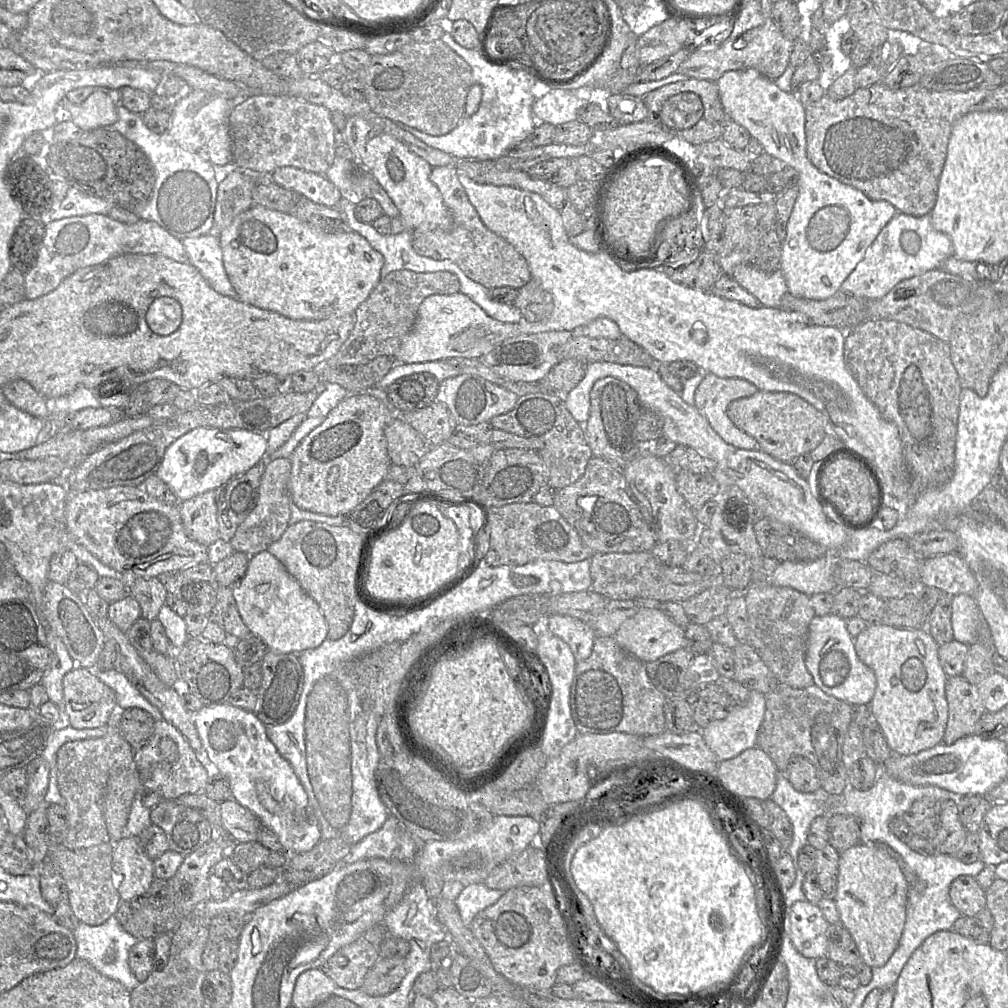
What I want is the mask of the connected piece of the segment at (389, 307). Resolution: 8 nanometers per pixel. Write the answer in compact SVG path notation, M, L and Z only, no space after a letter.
M397 270L381 278L368 298L354 312L355 324L347 340L338 352L326 361L328 366L362 365L379 356L394 357L402 340L412 329L421 303L431 295L452 295L460 290L457 276L448 271L416 273L410 270Z

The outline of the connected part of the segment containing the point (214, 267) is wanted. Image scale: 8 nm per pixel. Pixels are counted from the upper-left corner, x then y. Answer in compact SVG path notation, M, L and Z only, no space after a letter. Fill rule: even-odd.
M217 233L182 240L189 262L205 278L211 288L221 295L239 299L223 265L222 250Z

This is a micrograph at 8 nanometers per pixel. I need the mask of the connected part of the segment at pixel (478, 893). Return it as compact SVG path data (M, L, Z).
M483 882L464 886L454 900L463 924L469 927L480 911L496 903L504 893L503 890L488 888Z

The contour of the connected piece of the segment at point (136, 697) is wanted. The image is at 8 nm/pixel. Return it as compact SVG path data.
M95 669L95 675L114 692L118 710L139 708L147 712L155 722L163 719L161 712L140 693L125 674L116 669L108 671Z

